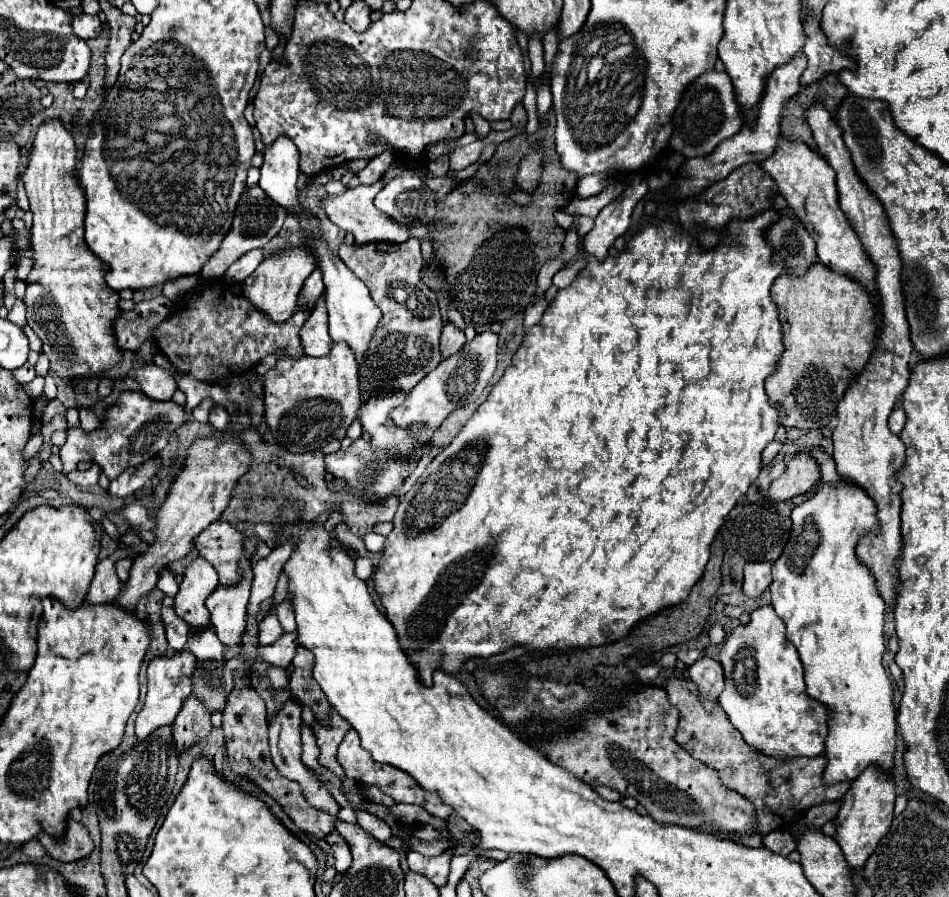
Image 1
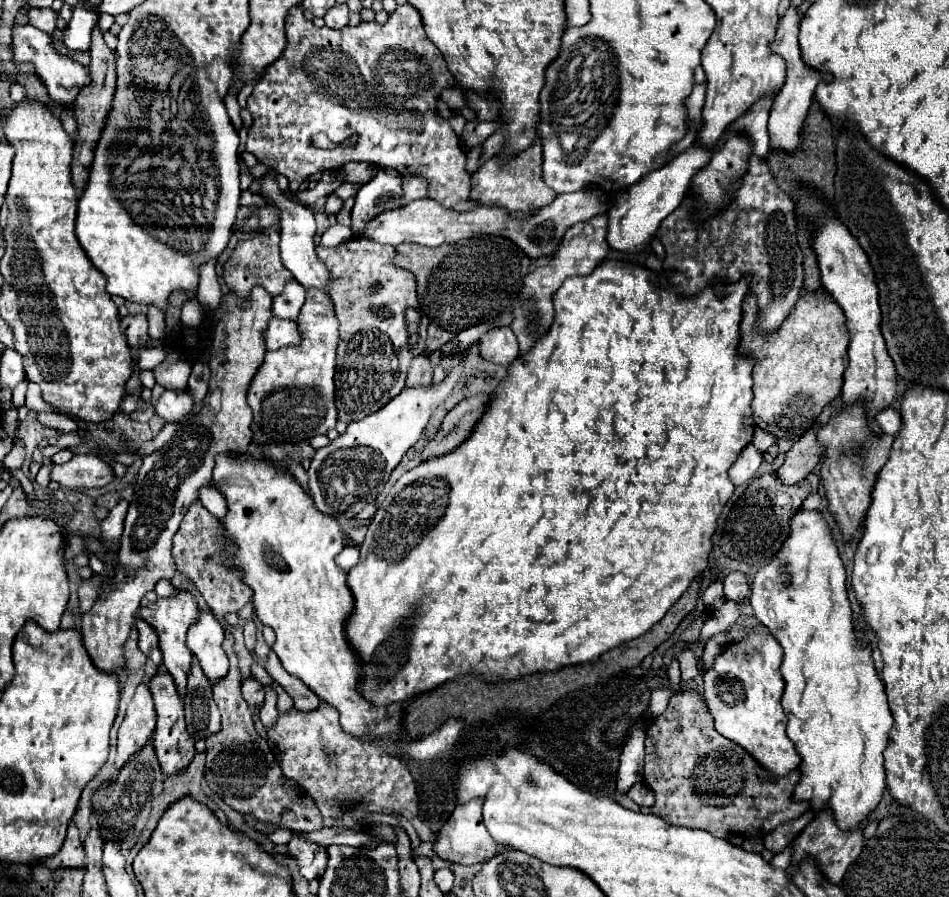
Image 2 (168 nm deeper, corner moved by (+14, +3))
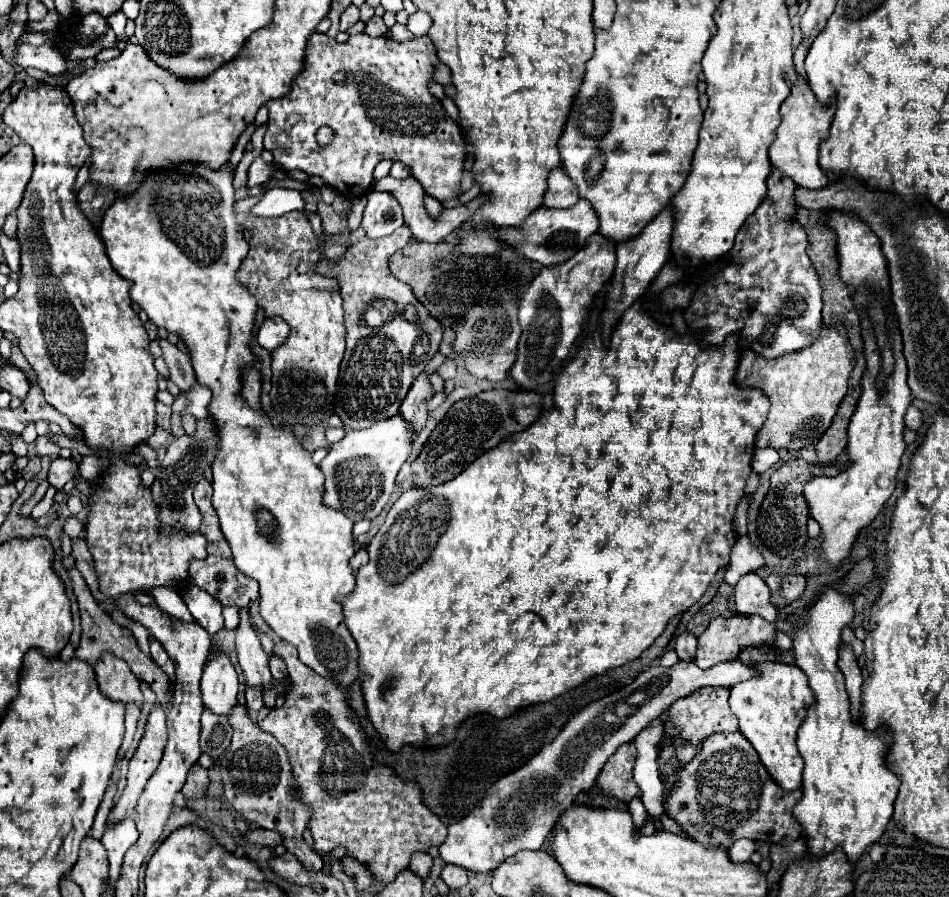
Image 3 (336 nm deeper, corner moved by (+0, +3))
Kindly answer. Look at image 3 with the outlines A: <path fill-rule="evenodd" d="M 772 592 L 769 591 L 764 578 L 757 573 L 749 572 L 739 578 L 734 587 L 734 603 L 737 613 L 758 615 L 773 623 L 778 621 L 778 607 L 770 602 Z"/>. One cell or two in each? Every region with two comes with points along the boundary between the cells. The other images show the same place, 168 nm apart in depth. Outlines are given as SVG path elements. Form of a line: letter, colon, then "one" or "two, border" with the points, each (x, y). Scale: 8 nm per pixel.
A: one

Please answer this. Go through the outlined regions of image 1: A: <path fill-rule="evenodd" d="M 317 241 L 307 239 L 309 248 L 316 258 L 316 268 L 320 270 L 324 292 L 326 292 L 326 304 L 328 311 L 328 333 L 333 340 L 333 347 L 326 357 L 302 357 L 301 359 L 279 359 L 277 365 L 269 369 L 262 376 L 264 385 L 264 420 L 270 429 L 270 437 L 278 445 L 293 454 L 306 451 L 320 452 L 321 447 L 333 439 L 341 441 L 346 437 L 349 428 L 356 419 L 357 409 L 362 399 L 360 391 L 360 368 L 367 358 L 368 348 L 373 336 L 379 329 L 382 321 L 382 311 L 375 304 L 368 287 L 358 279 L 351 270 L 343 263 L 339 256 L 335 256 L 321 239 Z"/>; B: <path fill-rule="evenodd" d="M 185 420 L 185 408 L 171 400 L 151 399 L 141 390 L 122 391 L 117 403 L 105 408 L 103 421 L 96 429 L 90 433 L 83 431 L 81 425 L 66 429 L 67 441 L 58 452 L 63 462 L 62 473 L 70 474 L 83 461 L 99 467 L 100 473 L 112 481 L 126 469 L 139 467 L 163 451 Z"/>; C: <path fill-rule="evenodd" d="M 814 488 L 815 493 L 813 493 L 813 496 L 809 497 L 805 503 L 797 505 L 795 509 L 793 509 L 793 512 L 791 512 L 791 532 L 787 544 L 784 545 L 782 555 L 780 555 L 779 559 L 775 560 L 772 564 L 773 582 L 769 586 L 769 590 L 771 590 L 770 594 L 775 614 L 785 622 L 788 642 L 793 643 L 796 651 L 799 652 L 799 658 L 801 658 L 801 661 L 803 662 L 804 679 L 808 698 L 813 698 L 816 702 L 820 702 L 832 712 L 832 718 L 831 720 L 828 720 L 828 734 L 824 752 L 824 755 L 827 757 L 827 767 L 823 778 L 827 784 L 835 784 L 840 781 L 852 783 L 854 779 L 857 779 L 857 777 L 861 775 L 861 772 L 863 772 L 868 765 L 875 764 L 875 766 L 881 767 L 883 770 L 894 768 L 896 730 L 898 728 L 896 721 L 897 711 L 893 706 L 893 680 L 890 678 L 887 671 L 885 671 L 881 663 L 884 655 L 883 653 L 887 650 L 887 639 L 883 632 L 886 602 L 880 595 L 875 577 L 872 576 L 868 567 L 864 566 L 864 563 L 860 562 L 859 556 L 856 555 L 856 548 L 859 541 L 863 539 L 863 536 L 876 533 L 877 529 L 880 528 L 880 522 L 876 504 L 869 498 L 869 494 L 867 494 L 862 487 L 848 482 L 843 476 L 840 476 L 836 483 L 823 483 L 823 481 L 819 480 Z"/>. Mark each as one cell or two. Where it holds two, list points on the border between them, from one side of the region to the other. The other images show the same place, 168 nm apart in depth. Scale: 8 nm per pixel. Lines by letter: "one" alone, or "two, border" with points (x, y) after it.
A: two, border (333, 342), (344, 342), (350, 348), (356, 363), (360, 367)
B: one
C: one

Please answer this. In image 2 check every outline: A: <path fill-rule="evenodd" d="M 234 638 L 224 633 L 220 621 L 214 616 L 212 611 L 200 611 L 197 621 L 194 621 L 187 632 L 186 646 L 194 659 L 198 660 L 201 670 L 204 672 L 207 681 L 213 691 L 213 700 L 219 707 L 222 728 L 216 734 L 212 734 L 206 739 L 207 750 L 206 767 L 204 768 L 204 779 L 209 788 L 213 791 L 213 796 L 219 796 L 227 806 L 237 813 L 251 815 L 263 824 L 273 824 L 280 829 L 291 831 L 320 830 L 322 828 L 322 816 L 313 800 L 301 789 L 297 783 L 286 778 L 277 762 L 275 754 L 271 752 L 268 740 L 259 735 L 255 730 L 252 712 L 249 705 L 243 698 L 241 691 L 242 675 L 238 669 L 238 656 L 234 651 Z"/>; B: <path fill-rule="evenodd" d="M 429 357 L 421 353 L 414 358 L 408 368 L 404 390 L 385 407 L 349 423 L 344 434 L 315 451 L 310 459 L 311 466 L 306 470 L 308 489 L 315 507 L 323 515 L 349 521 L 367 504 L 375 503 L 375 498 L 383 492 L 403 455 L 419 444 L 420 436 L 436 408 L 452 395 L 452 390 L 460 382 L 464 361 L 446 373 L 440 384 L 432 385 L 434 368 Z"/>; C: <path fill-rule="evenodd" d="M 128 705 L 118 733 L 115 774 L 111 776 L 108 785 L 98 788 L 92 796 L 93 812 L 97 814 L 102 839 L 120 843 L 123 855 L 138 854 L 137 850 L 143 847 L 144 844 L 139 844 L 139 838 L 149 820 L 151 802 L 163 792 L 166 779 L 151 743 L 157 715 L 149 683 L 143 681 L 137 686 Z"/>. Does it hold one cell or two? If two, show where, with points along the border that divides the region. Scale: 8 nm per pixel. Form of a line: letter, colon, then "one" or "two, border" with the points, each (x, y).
A: two, border (226, 634), (222, 647), (228, 658), (229, 667), (226, 674), (212, 687)
B: two, border (431, 385), (418, 385), (404, 389)
C: two, border (150, 742), (139, 749), (122, 766), (117, 776), (111, 782)

